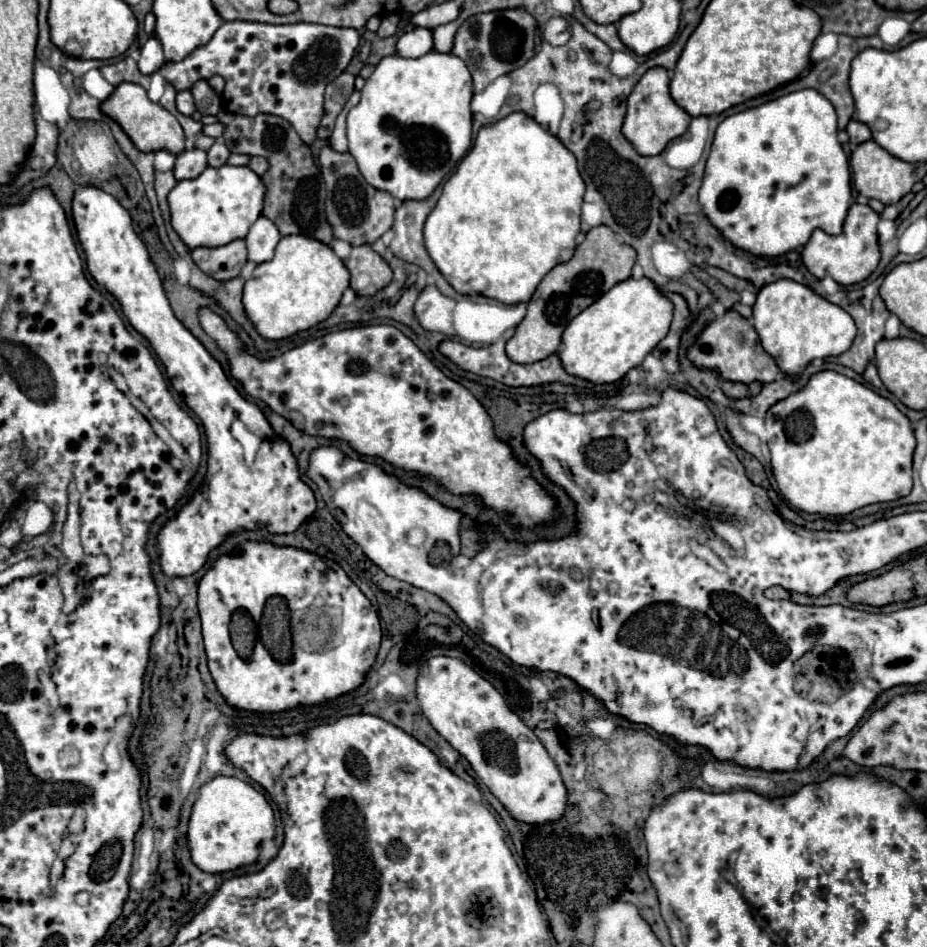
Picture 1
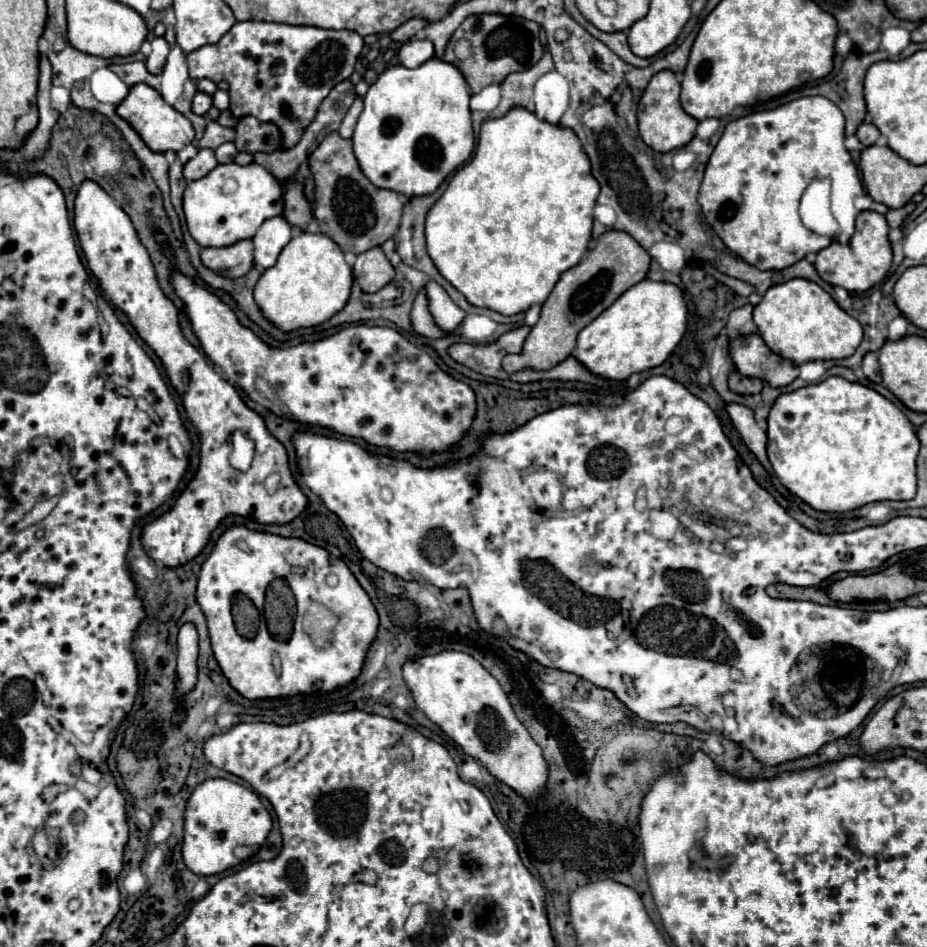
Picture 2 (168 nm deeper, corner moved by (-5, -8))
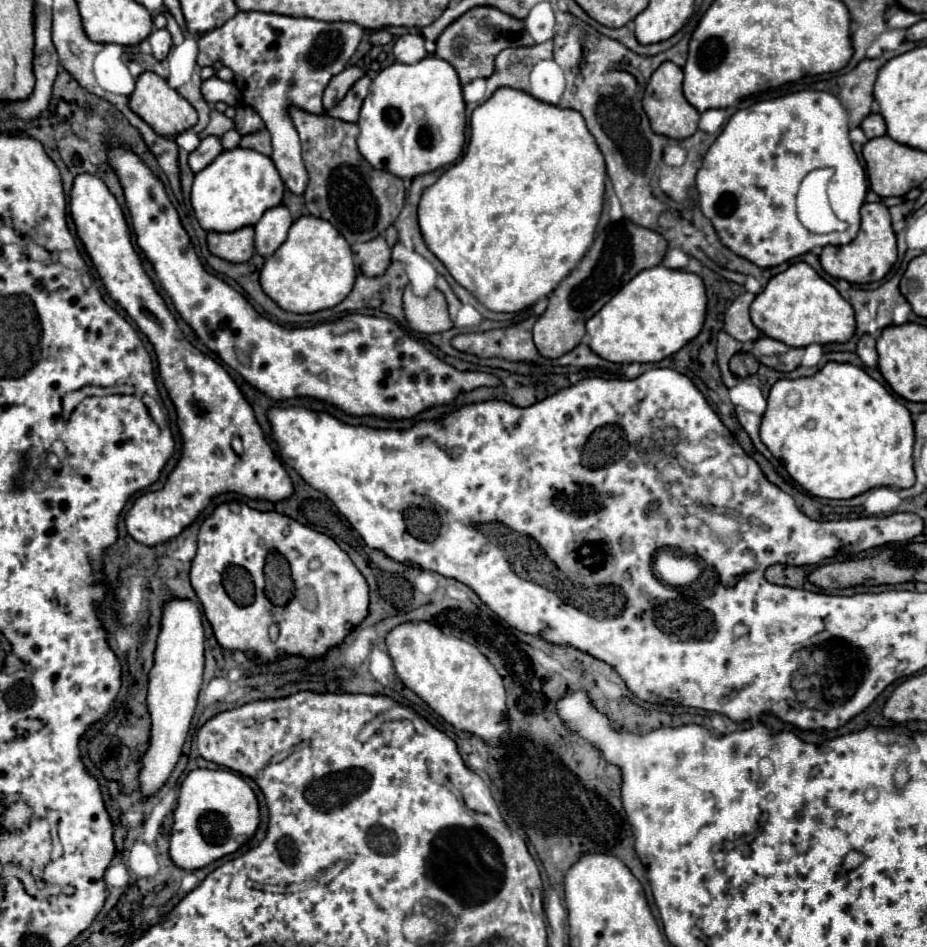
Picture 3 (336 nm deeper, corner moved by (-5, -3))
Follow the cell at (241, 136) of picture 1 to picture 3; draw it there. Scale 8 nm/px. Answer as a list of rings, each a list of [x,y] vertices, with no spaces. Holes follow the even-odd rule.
[[[238,106],[236,108],[236,130],[244,136],[244,134],[252,134],[264,128],[264,122],[260,120],[260,116],[254,112],[254,108],[250,106]]]

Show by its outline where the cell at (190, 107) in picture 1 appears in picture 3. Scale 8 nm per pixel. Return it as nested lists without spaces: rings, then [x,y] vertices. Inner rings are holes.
[[[212,76],[206,82],[202,82],[202,94],[204,94],[206,102],[210,102],[210,104],[226,102],[228,106],[238,106],[242,102],[240,90],[236,88],[236,84],[224,82],[218,76]]]

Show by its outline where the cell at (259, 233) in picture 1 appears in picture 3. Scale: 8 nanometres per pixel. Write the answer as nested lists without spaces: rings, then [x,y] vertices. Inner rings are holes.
[[[276,206],[264,212],[264,216],[254,226],[256,230],[256,252],[264,258],[272,256],[276,248],[286,240],[292,226],[292,216],[286,206]]]

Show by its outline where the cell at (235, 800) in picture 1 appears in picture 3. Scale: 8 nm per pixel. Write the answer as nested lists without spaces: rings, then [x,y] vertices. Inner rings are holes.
[[[196,768],[184,778],[184,782],[180,786],[178,806],[174,810],[174,826],[172,826],[172,834],[170,834],[170,858],[182,870],[204,868],[204,866],[220,860],[222,856],[236,852],[240,848],[236,838],[254,836],[258,822],[260,822],[260,810],[258,810],[256,794],[238,774],[234,774],[230,770]]]

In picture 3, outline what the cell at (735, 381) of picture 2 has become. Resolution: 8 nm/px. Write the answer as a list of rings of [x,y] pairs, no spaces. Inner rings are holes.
[[[738,352],[738,354],[734,354],[732,356],[732,360],[730,360],[730,370],[732,370],[732,374],[736,374],[736,376],[740,376],[740,378],[748,378],[748,376],[752,376],[752,374],[756,374],[758,372],[758,360],[754,358],[754,354],[750,354],[750,352]]]

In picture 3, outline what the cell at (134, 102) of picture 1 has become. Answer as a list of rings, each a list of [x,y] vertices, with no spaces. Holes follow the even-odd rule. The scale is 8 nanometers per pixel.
[[[146,72],[136,80],[136,90],[130,96],[130,108],[144,120],[148,122],[156,134],[160,136],[168,136],[174,138],[180,132],[192,128],[198,122],[198,114],[196,110],[190,106],[190,102],[186,102],[186,98],[182,98],[182,94],[178,94],[178,90],[170,88],[168,82],[154,74],[154,72]]]

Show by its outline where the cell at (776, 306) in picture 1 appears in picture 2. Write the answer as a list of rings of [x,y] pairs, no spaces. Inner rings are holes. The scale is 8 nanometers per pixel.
[[[792,279],[770,287],[754,307],[754,323],[770,351],[790,359],[794,365],[818,359],[846,359],[854,355],[862,341],[862,327],[858,327],[858,321],[842,311],[822,287],[806,279]]]

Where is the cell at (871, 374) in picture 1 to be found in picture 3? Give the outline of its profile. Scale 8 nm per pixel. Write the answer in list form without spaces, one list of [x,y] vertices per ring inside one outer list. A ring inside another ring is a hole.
[[[862,334],[862,338],[856,344],[856,354],[864,362],[864,366],[876,368],[876,360],[878,360],[878,354],[876,354],[876,338],[872,334]]]

